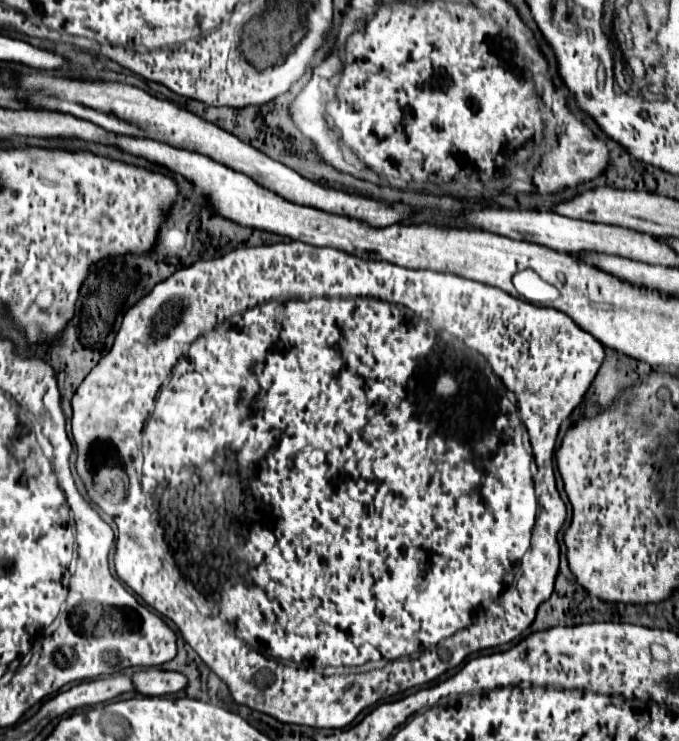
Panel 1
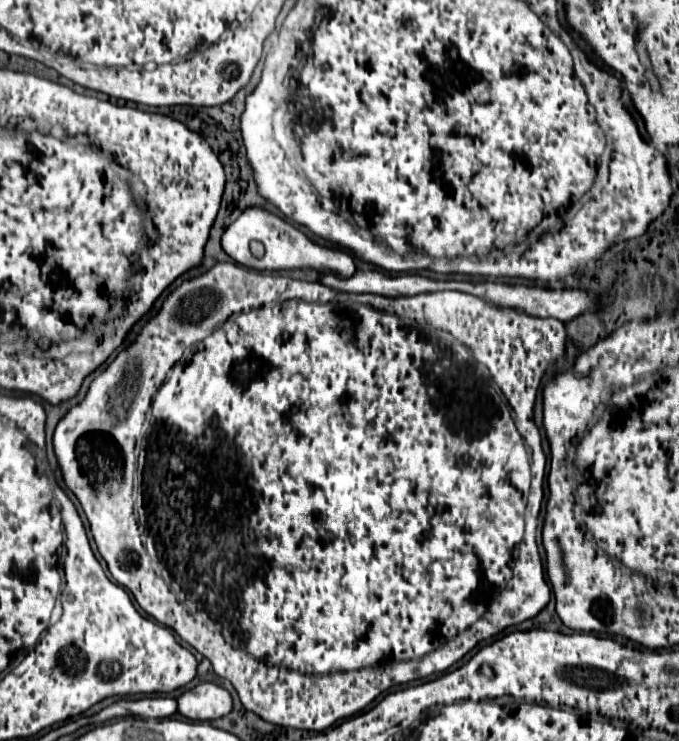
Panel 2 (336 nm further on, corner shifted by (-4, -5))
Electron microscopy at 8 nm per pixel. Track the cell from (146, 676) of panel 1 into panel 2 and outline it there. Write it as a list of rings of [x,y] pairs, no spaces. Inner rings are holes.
[[[208,681],[206,683],[198,683],[190,691],[184,691],[176,701],[178,701],[178,713],[188,717],[188,719],[194,719],[194,721],[212,721],[212,719],[224,717],[232,709],[230,693],[224,687],[220,687],[216,683],[208,683]]]

